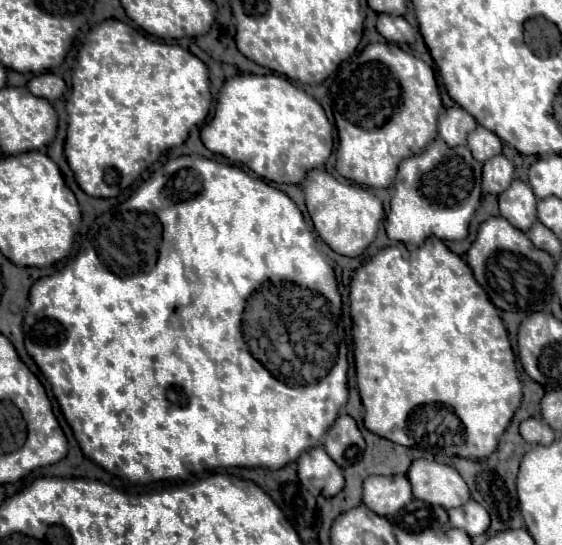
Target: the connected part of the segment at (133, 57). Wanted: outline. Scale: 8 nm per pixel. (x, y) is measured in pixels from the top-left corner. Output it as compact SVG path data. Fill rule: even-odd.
M118 20L100 24L90 40L78 52L76 68L72 72L72 96L68 100L68 138L66 160L76 176L78 186L96 198L114 198L126 190L162 152L182 146L190 128L202 124L212 104L208 70L188 50L176 44L162 44L148 40L138 30Z

